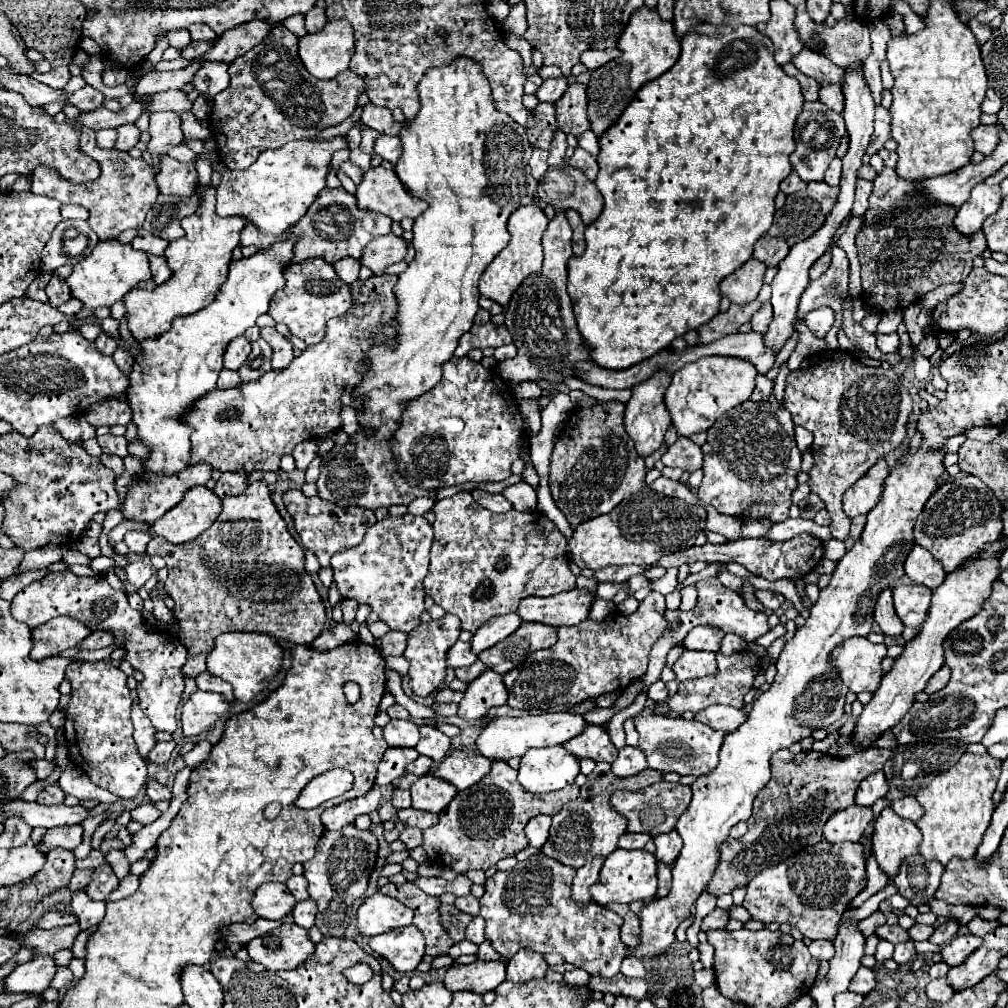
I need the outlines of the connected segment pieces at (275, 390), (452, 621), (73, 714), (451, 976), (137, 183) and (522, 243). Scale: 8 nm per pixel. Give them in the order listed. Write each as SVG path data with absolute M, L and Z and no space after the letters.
M372 275L366 281L356 281L350 285L352 289L352 307L346 315L330 319L326 325L326 337L322 343L306 347L300 357L294 357L286 371L268 371L262 379L242 383L242 387L232 387L226 391L214 389L200 399L194 401L190 411L182 415L182 419L194 429L192 431L192 463L210 463L216 471L232 471L232 473L252 473L252 471L278 471L280 457L292 455L292 449L306 441L314 439L324 433L334 433L340 429L340 395L344 385L358 385L364 377L362 357L366 351L376 343L394 343L394 311L396 311L396 297L394 297L394 283L396 275Z
M444 615L440 621L430 621L418 625L410 635L408 635L408 647L404 657L410 661L410 689L418 697L428 697L436 693L446 677L446 655L448 649L458 641L460 635L460 621L454 615Z
M74 661L66 667L66 679L72 685L72 693L70 703L64 709L64 737L72 761L82 767L82 771L94 785L108 789L110 793L122 799L134 797L144 785L148 771L144 759L138 753L136 741L132 739L132 697L126 685L126 675L116 665L106 661Z
M474 961L470 965L452 965L446 971L444 985L452 993L472 991L484 995L494 991L504 979L504 961Z
M84 127L82 135L80 135L80 151L84 155L90 155L100 165L98 179L94 179L90 183L64 183L64 179L52 167L40 165L32 173L32 193L54 197L60 203L84 205L90 213L88 223L98 233L100 241L116 239L126 229L140 229L146 213L156 203L156 197L160 193L156 187L156 181L154 181L154 175L156 175L154 169L144 159L138 161L138 167L128 167L128 165L132 165L132 157L128 153L102 151L96 145L96 133L88 127Z
M522 205L518 207L510 219L508 219L508 231L512 235L508 247L498 253L498 257L486 267L484 275L480 277L480 295L500 303L502 307L508 305L512 293L518 289L518 285L534 271L540 271L542 267L542 233L548 225L548 219L544 211L538 205Z

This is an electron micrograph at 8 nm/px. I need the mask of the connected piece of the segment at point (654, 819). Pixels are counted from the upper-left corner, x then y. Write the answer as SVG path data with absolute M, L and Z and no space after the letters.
M660 781L660 783L654 783L640 791L614 791L610 797L610 805L614 811L618 811L622 817L626 817L626 821L628 821L626 829L630 833L648 833L650 837L656 837L656 835L668 833L676 827L676 821L690 805L690 799L692 799L690 787L680 785L680 783Z

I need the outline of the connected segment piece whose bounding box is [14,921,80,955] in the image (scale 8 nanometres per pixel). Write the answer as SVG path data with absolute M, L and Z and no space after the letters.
M78 921L74 925L66 925L66 927L58 927L58 929L36 929L30 931L30 935L14 935L16 939L20 939L24 945L34 947L36 953L40 955L54 955L60 949L72 949L76 937L80 933L80 925Z

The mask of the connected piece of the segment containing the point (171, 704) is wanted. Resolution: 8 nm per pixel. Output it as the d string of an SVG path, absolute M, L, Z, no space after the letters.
M48 573L44 579L34 581L22 589L12 601L14 619L37 627L50 621L50 617L70 615L82 621L92 631L110 631L114 643L126 651L126 659L132 659L132 667L144 675L144 681L138 683L138 699L142 711L148 715L152 725L158 731L174 733L176 729L176 707L182 699L184 677L182 667L186 663L186 651L178 643L176 635L160 633L158 629L148 631L144 627L144 617L128 605L128 597L122 591L116 591L108 585L104 577L76 577L72 573Z

